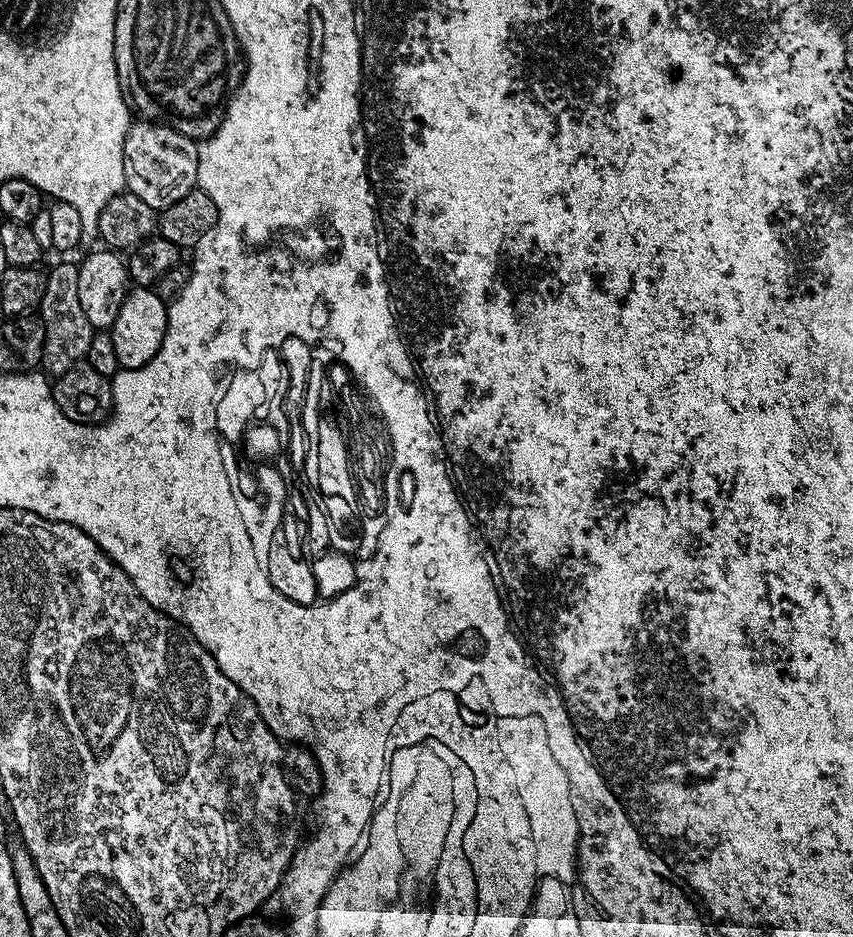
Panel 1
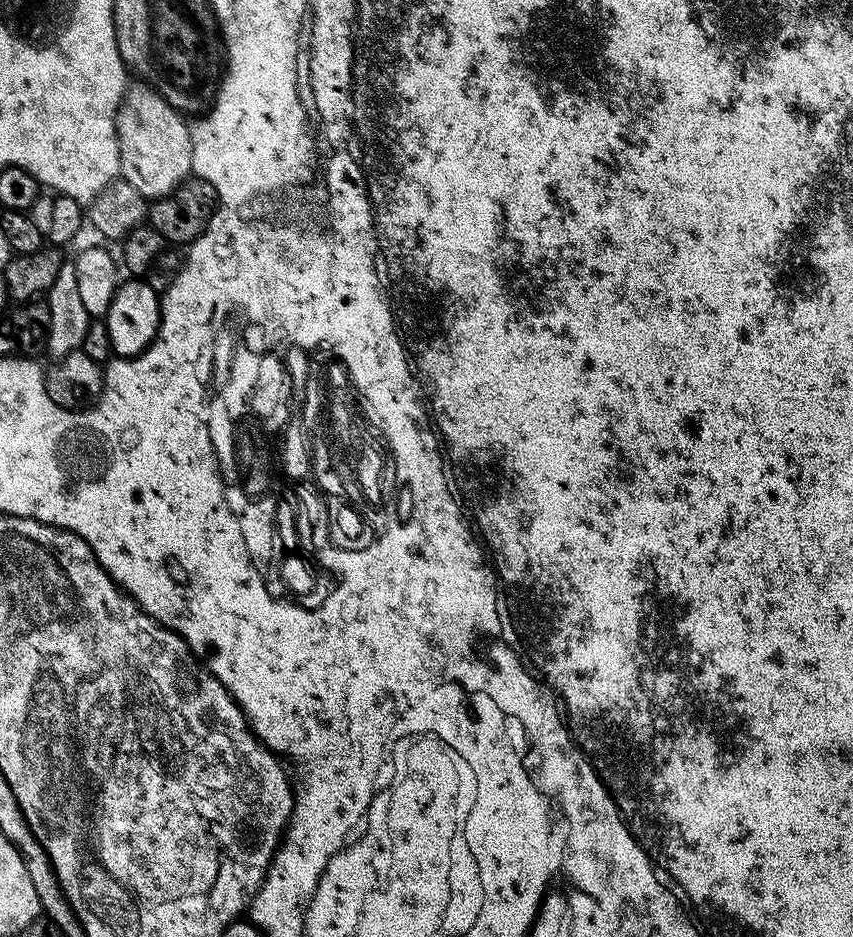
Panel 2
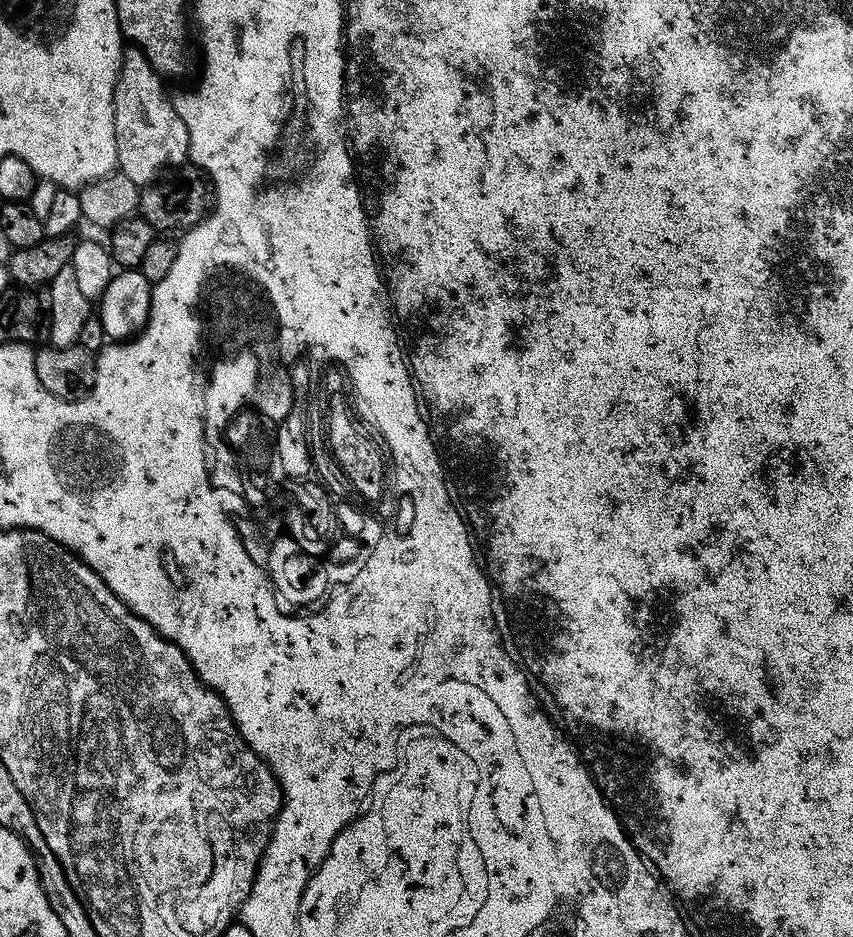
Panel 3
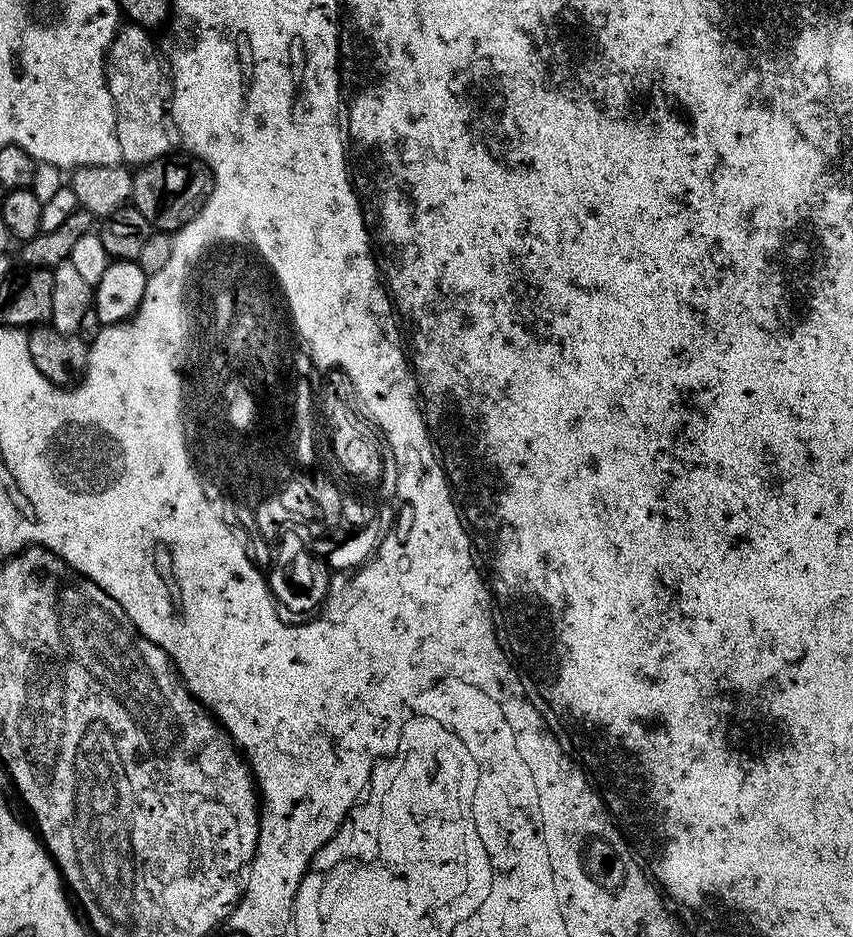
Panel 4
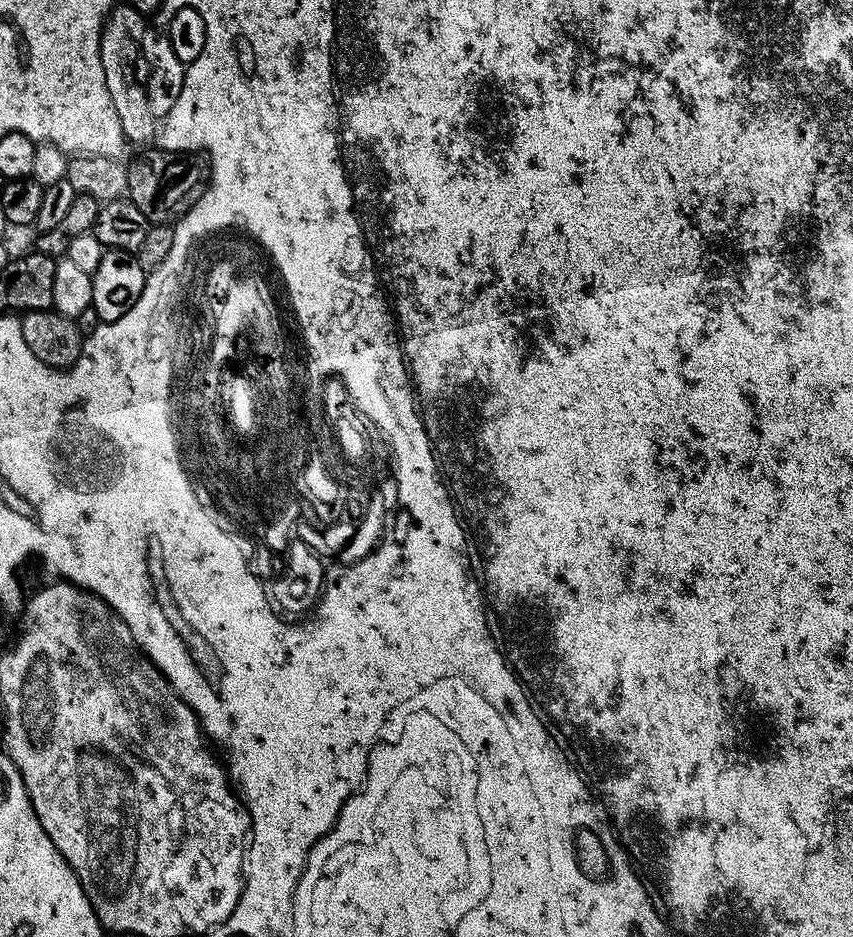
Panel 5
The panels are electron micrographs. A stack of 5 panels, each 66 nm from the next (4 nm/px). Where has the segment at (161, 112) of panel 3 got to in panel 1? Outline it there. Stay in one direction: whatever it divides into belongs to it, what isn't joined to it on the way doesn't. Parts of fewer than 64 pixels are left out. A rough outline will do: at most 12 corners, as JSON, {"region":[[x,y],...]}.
{"region":[[129,123],[124,182],[162,210],[197,191],[198,144]]}

